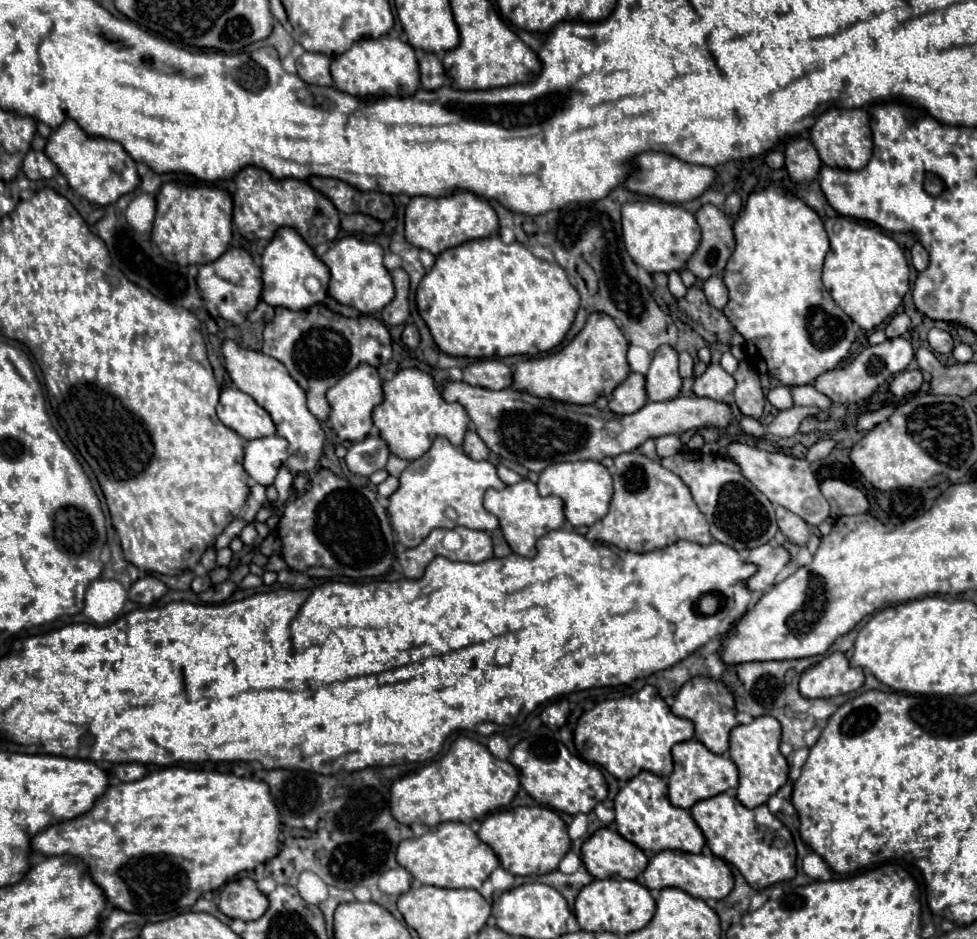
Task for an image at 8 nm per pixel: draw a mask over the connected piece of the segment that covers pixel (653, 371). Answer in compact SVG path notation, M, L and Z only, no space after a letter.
M662 345L660 349L656 349L652 365L646 373L648 401L668 401L680 393L682 379L678 375L676 357L678 353L668 345Z

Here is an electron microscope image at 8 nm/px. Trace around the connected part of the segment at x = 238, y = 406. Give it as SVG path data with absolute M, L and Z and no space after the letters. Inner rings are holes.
M228 387L220 393L220 403L216 407L218 419L234 429L244 439L260 439L276 433L274 421L266 409L262 409L250 395Z

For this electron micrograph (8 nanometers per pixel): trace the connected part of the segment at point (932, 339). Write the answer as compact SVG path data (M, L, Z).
M930 329L928 333L928 343L932 347L932 351L936 353L950 353L954 349L954 341L950 337L948 331L942 331L942 329Z

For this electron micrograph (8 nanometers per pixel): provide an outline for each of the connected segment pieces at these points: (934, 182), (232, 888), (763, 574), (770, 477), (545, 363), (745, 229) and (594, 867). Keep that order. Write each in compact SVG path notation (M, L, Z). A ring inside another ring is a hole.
M928 173L924 182L925 190L933 196L938 196L944 190L944 184L939 177Z
M250 877L230 881L222 893L218 907L224 915L242 921L260 919L268 909L268 897L256 887Z
M766 543L766 545L760 545L752 551L748 551L746 561L752 561L760 567L758 573L748 579L748 589L760 591L760 593L770 589L772 583L776 581L778 573L790 563L790 559L792 559L792 555L784 545L774 547L772 543Z
M820 439L808 449L808 453L802 459L796 459L786 453L770 453L770 451L750 447L740 441L732 441L726 447L726 455L740 467L742 475L748 481L752 481L752 485L756 485L774 505L782 505L790 509L792 513L800 515L810 525L820 525L830 515L830 509L828 509L828 501L822 497L818 489L818 481L810 469L810 463L826 457L834 447L836 447L834 439Z
M590 313L584 329L576 337L568 339L567 333L561 344L552 350L558 353L520 361L514 369L514 387L536 397L590 405L602 395L608 397L616 385L620 385L630 375L630 365L626 359L628 345L630 343L612 317L606 313Z
M768 187L750 193L734 223L734 237L736 249L724 271L724 285L730 293L724 315L744 335L748 363L786 385L808 385L818 375L836 369L848 355L856 333L854 321L832 301L822 285L822 263L830 243L818 213L790 191Z
M608 827L598 829L590 839L586 839L582 845L582 861L596 879L636 879L648 865L648 857L640 847Z

